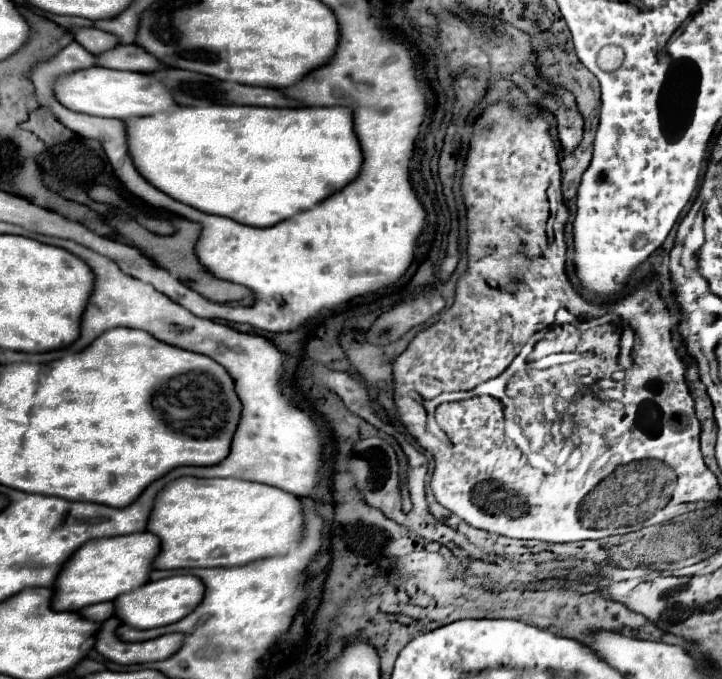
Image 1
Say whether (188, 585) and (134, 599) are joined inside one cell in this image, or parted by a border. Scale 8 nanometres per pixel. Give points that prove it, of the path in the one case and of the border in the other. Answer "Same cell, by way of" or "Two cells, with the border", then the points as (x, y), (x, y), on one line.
Same cell, by way of (162, 585)

